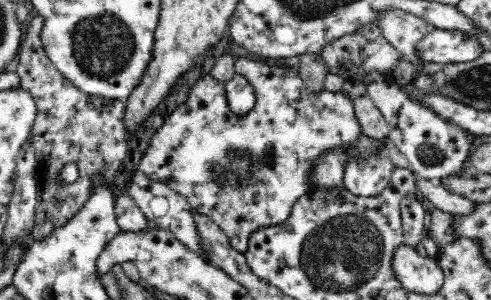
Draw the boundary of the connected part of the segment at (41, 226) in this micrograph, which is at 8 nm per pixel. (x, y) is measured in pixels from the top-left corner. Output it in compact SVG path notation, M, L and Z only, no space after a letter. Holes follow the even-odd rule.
M39 16L24 24L22 41L18 49L18 77L20 86L30 90L36 100L38 114L29 142L35 151L35 181L37 182L37 208L34 241L48 239L56 229L86 205L92 195L94 183L101 179L105 185L114 181L122 161L128 153L126 133L122 123L126 103L122 99L92 96L67 80L48 59L40 42L43 20ZM68 163L75 163L79 176L72 183L64 182L62 171Z

